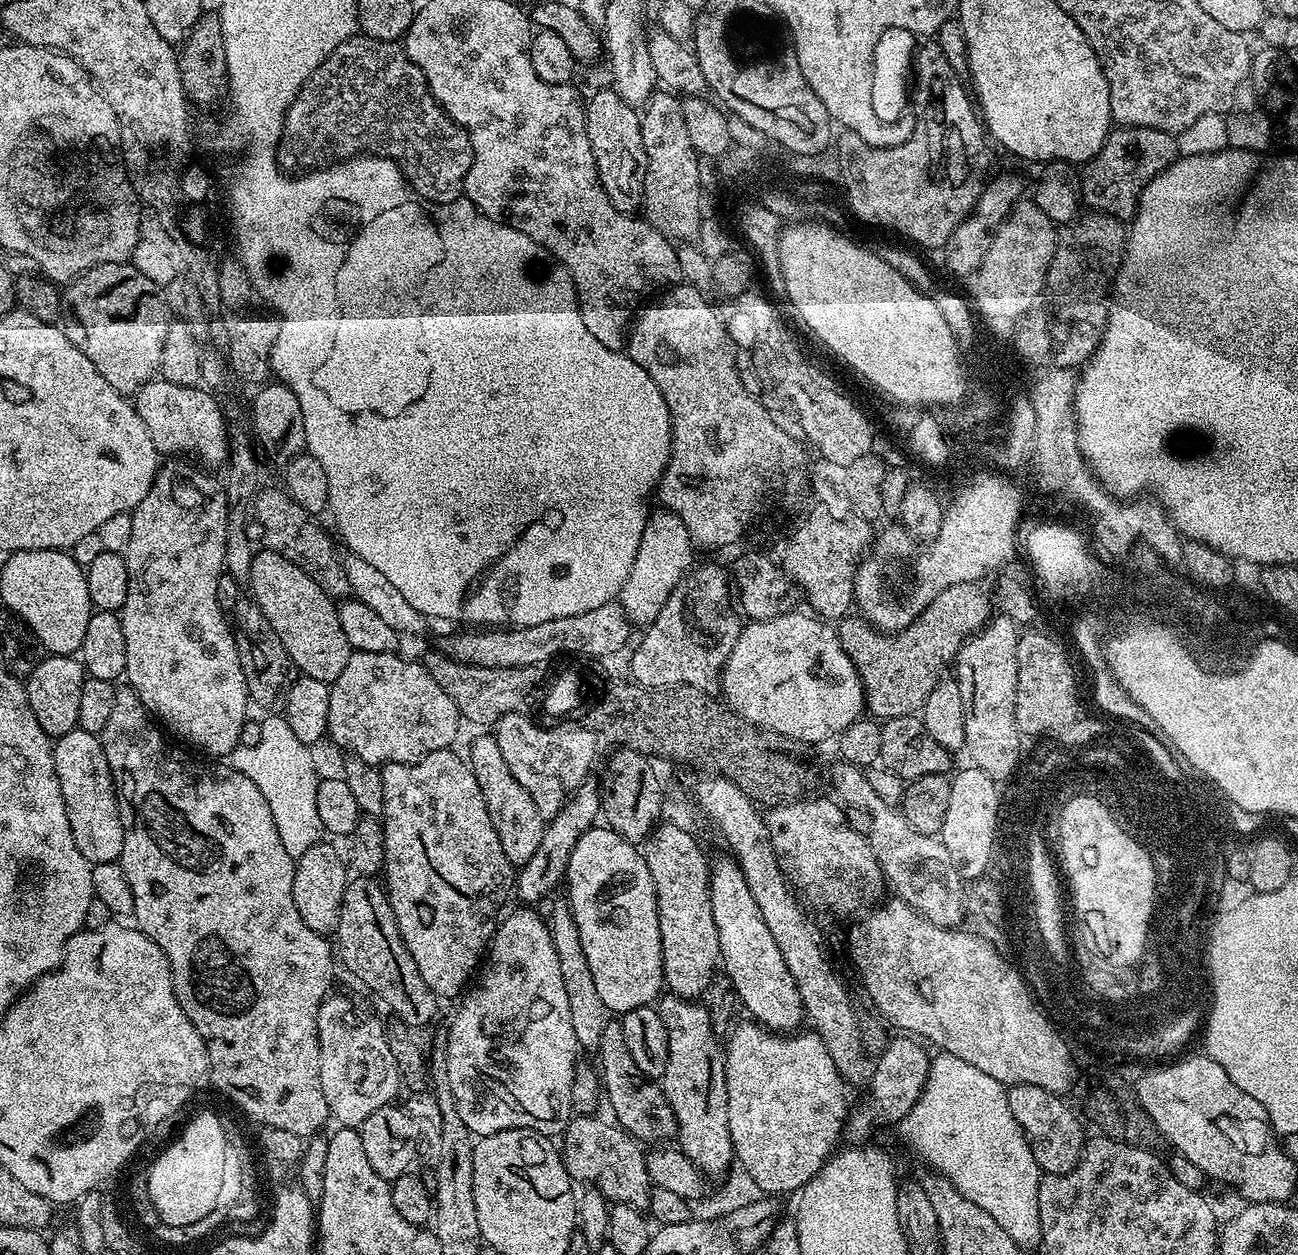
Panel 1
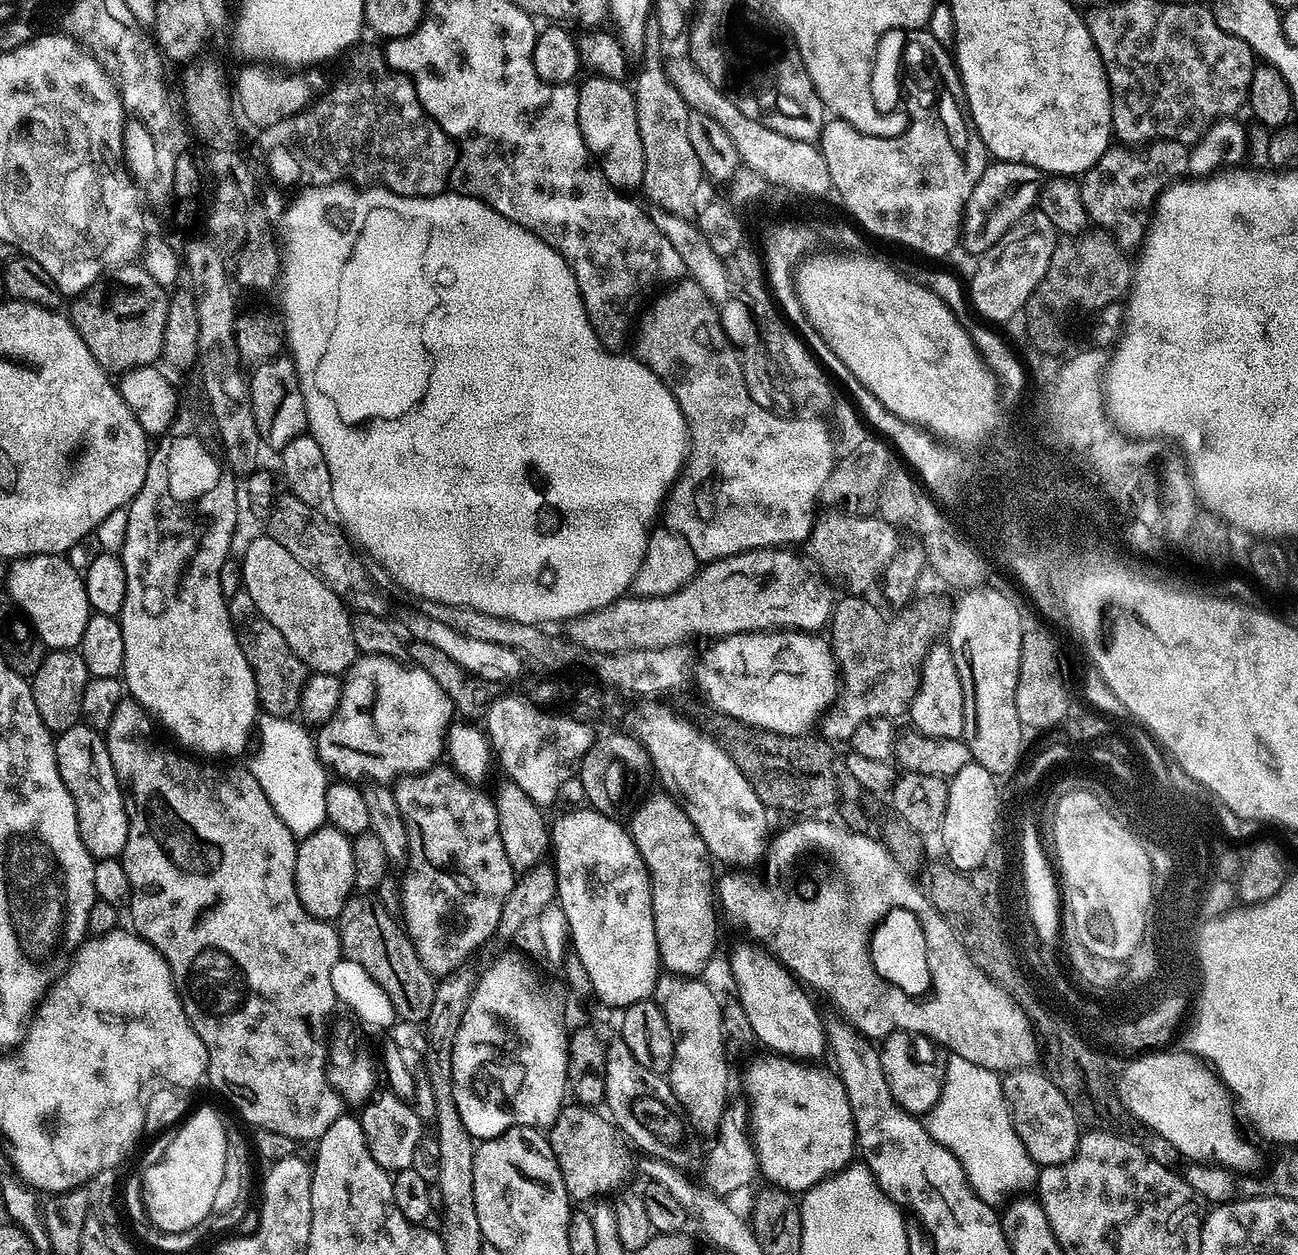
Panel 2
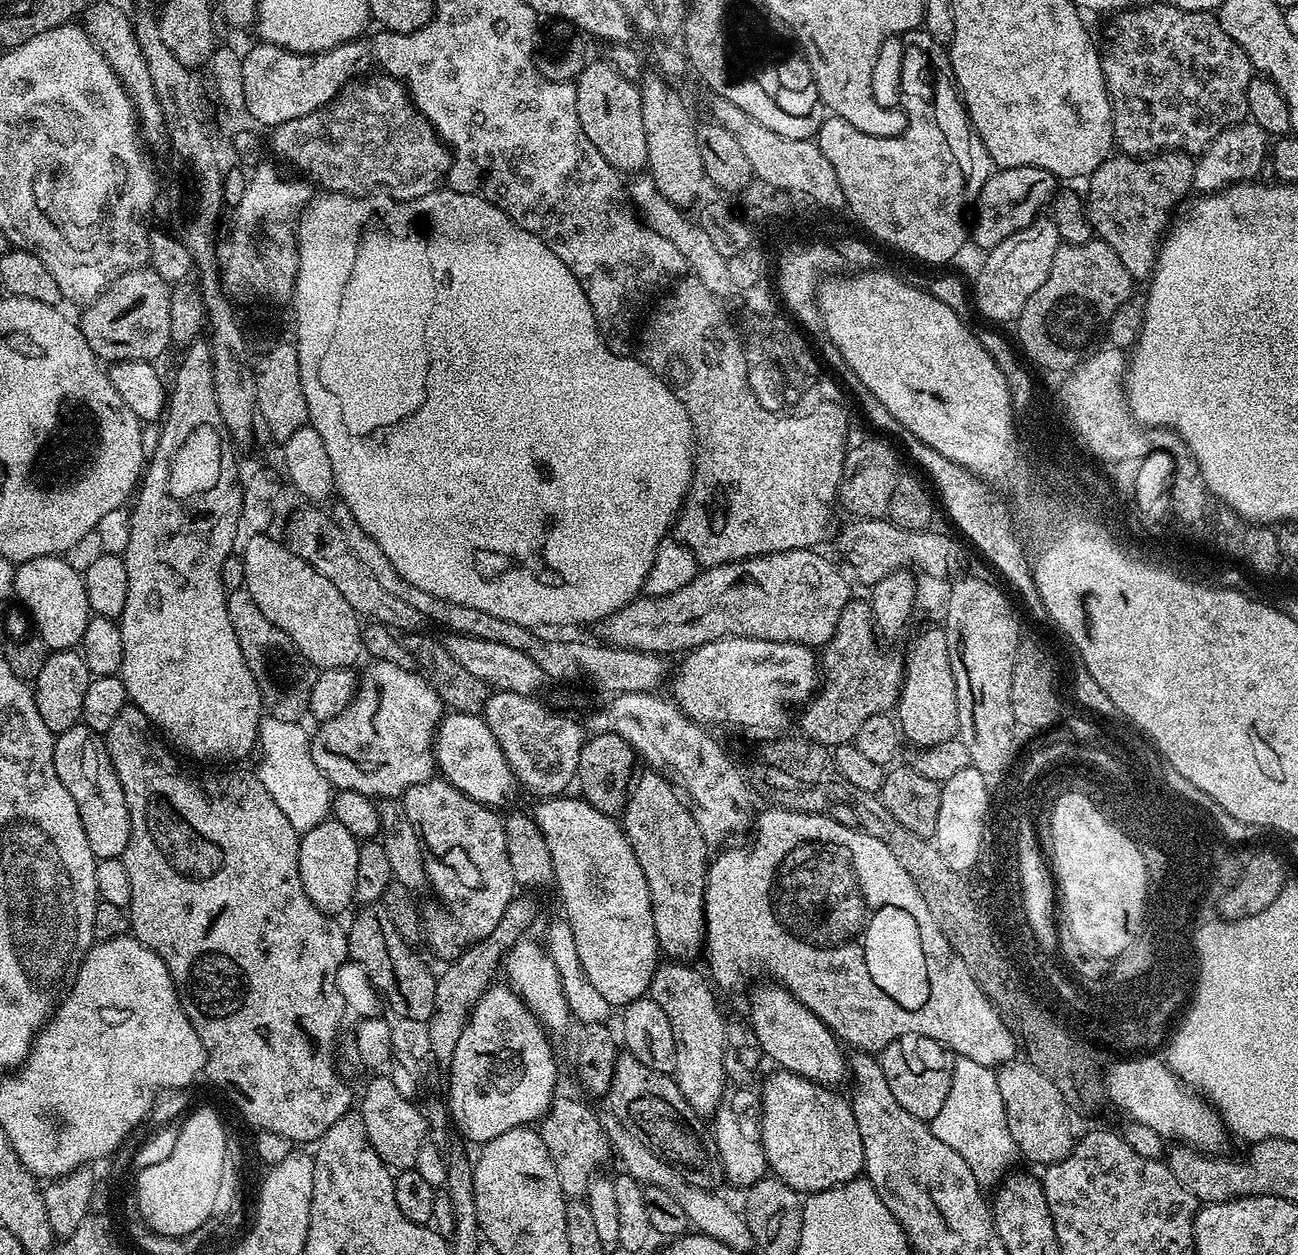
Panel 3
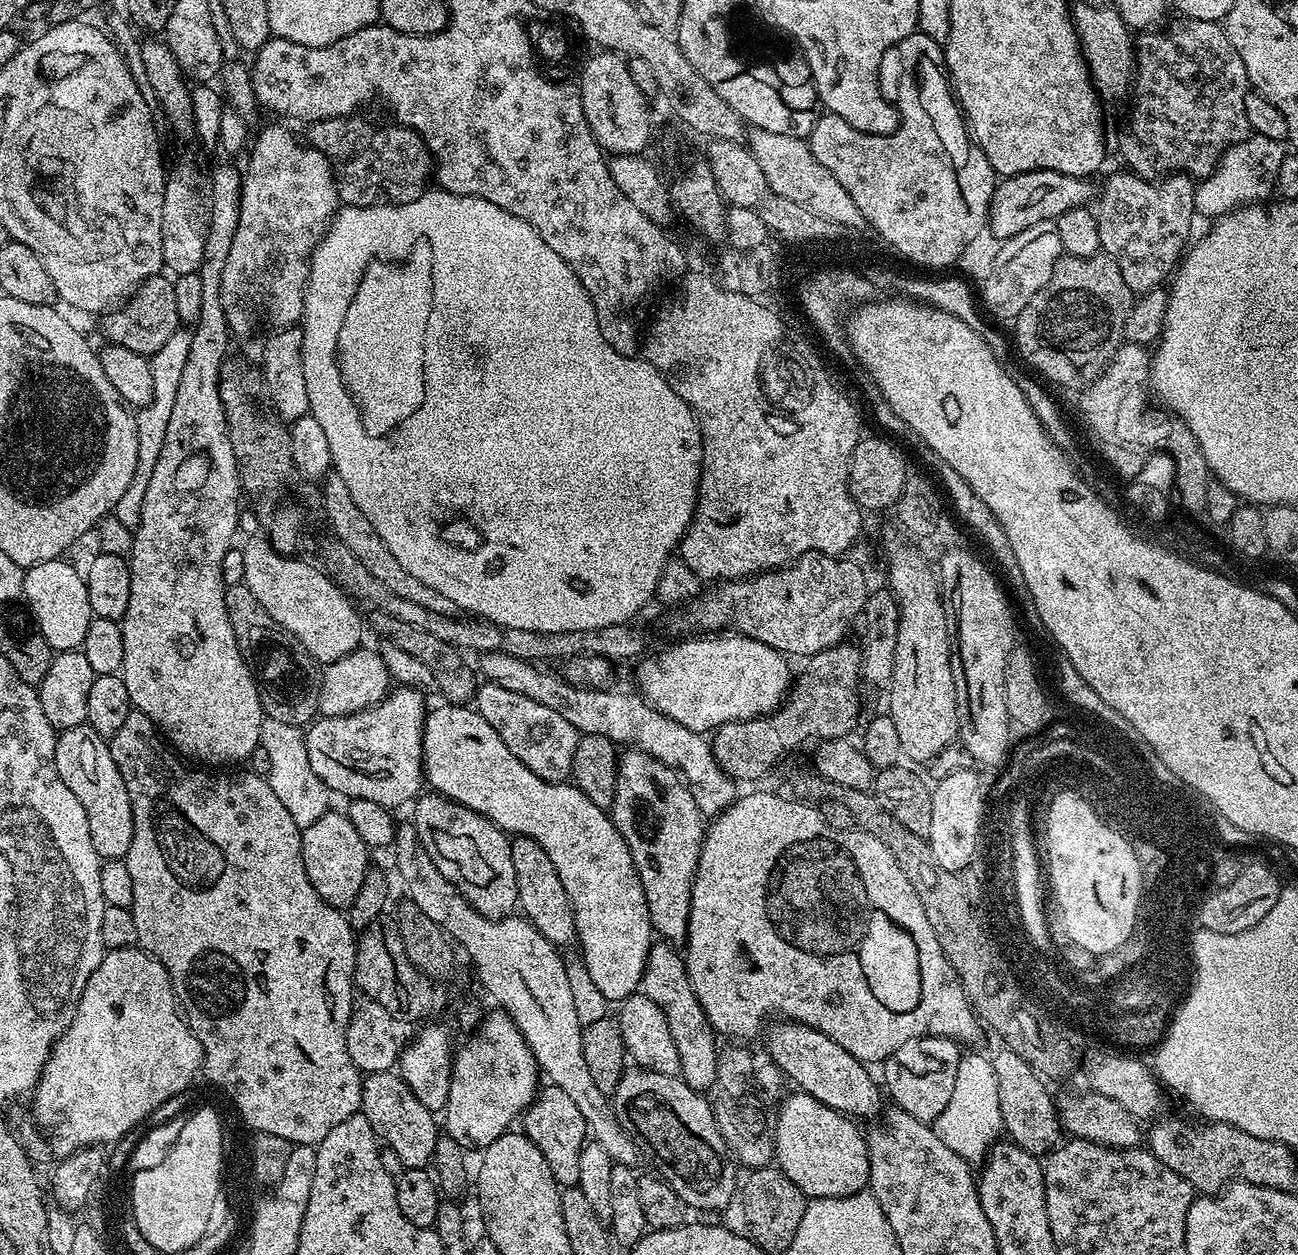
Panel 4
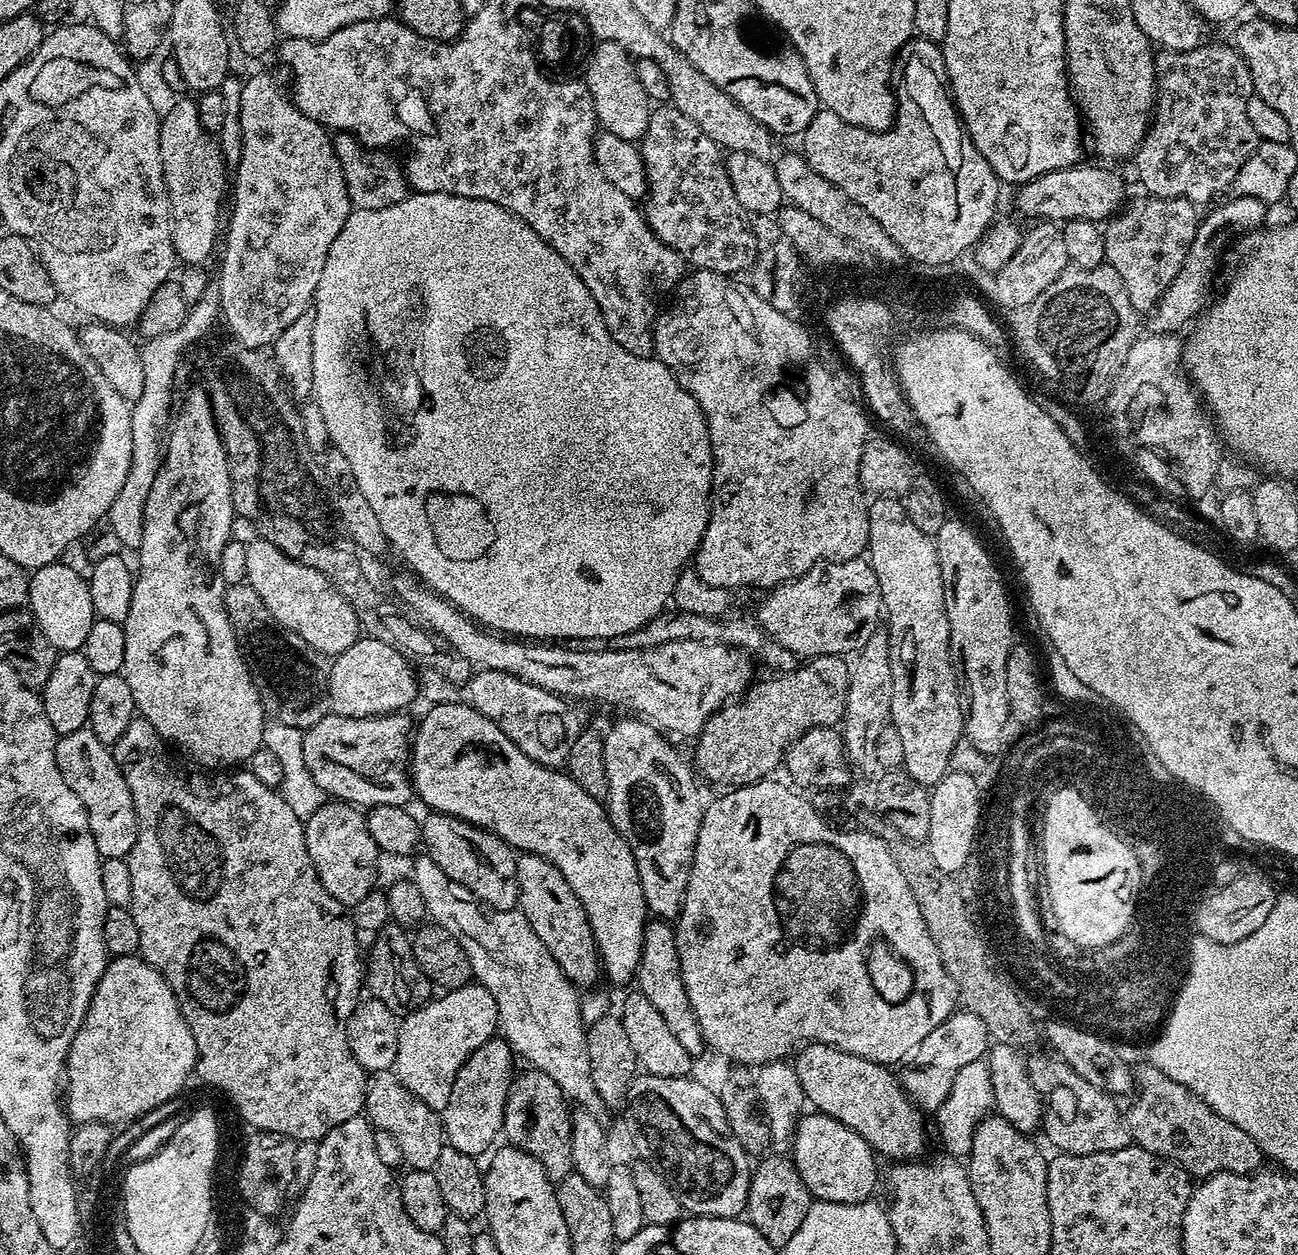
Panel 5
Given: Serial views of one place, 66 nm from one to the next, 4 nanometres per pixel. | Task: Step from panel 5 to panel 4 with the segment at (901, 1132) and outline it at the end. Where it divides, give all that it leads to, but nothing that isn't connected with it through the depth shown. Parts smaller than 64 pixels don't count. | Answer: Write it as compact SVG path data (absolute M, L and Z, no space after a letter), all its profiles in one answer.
M785 1019L771 1025L768 1032L766 1052L780 1067L789 1081L796 1083L801 1092L818 1098L830 1110L838 1110L844 1116L861 1118L860 1116L879 1117L880 1088L871 1076L869 1065L862 1063L854 1054L842 1050L834 1038L822 1034L819 1028L811 1028L805 1024L797 1024L794 1020Z

